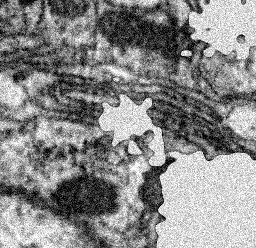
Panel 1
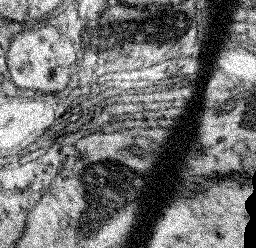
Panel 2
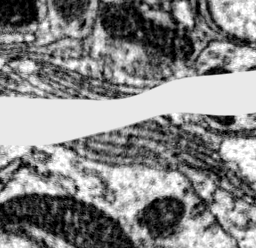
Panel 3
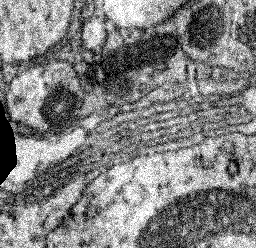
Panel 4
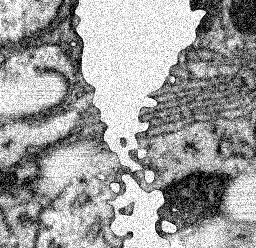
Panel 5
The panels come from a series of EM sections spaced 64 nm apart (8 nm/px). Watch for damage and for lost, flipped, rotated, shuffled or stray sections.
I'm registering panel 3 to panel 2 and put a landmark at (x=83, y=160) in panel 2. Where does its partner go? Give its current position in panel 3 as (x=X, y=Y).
(x=183, y=195)

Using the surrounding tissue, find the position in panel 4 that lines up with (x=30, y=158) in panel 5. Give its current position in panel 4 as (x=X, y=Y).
(x=41, y=174)

